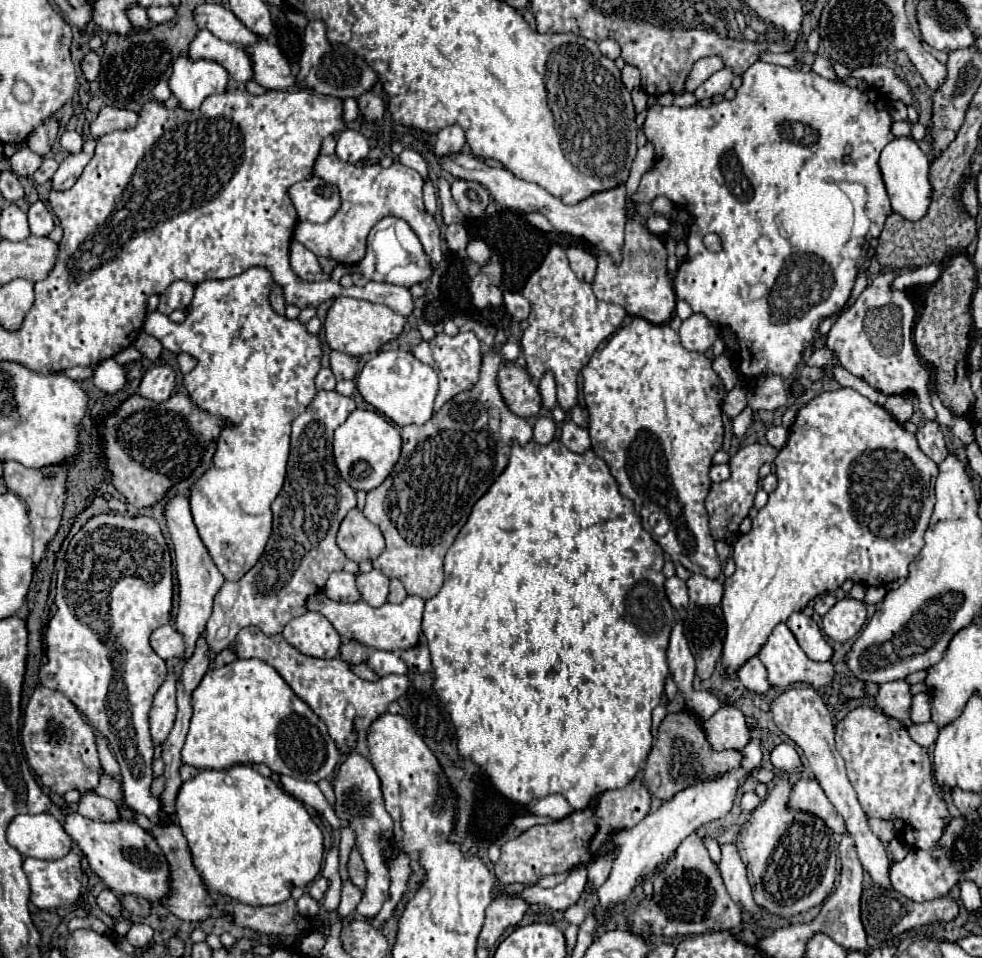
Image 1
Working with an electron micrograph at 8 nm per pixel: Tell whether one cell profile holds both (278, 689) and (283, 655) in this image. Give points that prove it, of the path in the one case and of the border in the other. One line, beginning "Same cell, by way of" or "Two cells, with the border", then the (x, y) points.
Two cells, with the border (238, 659), (257, 658), (273, 666), (278, 671), (278, 674), (288, 683), (288, 686), (292, 688), (294, 694), (304, 700), (323, 721)

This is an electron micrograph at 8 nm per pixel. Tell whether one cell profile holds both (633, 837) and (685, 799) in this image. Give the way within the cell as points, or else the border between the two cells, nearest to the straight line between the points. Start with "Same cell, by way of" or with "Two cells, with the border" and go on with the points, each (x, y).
Same cell, by way of (663, 830)

